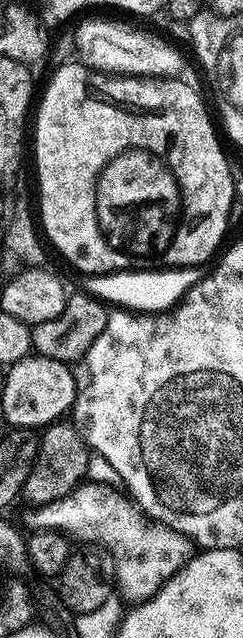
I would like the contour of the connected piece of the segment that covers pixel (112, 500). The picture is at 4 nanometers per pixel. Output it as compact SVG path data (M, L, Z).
M89 480L83 481L82 485L68 496L37 507L33 513L30 522L34 530L61 530L71 539L77 540L79 538L77 540L79 543L99 544L112 552L117 593L119 590L130 601L130 604L147 602L196 553L196 547L189 538L185 538L180 532L176 532L172 528L163 526L160 522L148 521L140 510L132 507L131 501L125 495L122 497L111 487Z

